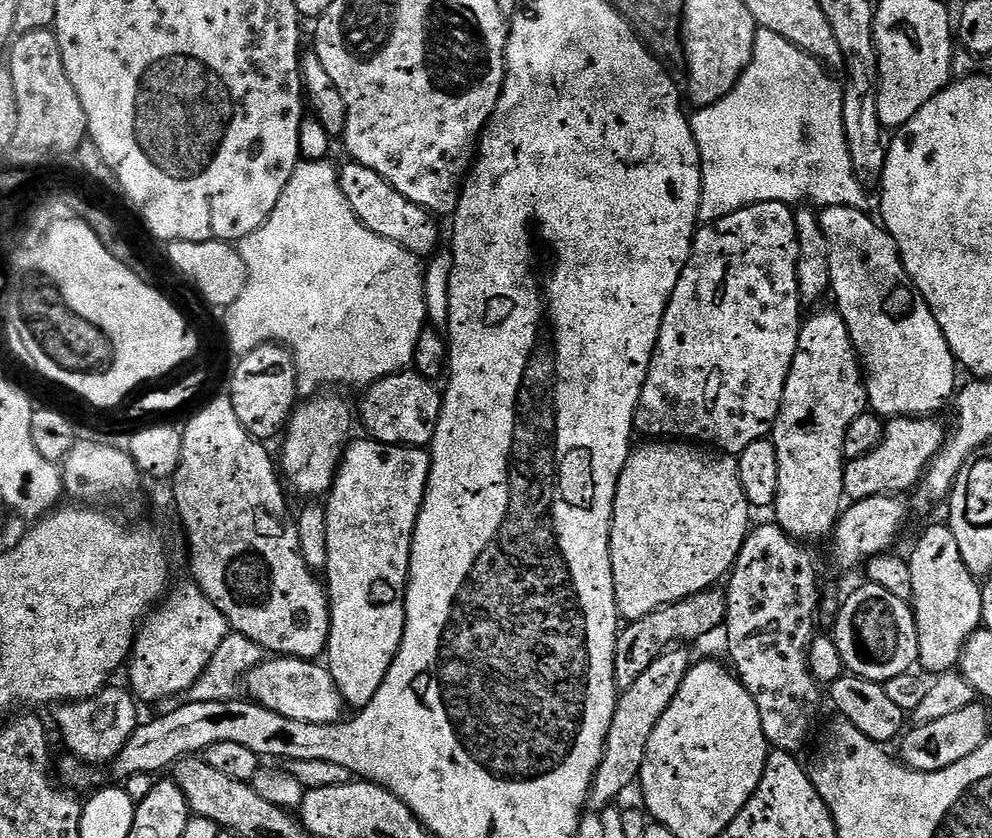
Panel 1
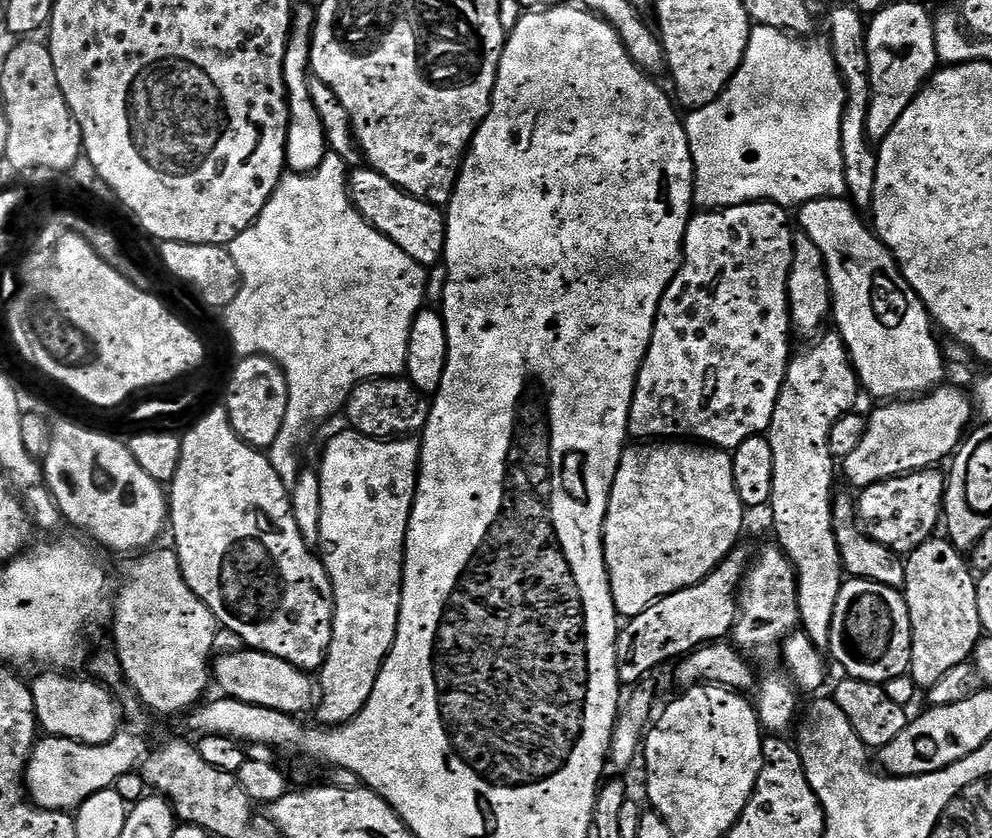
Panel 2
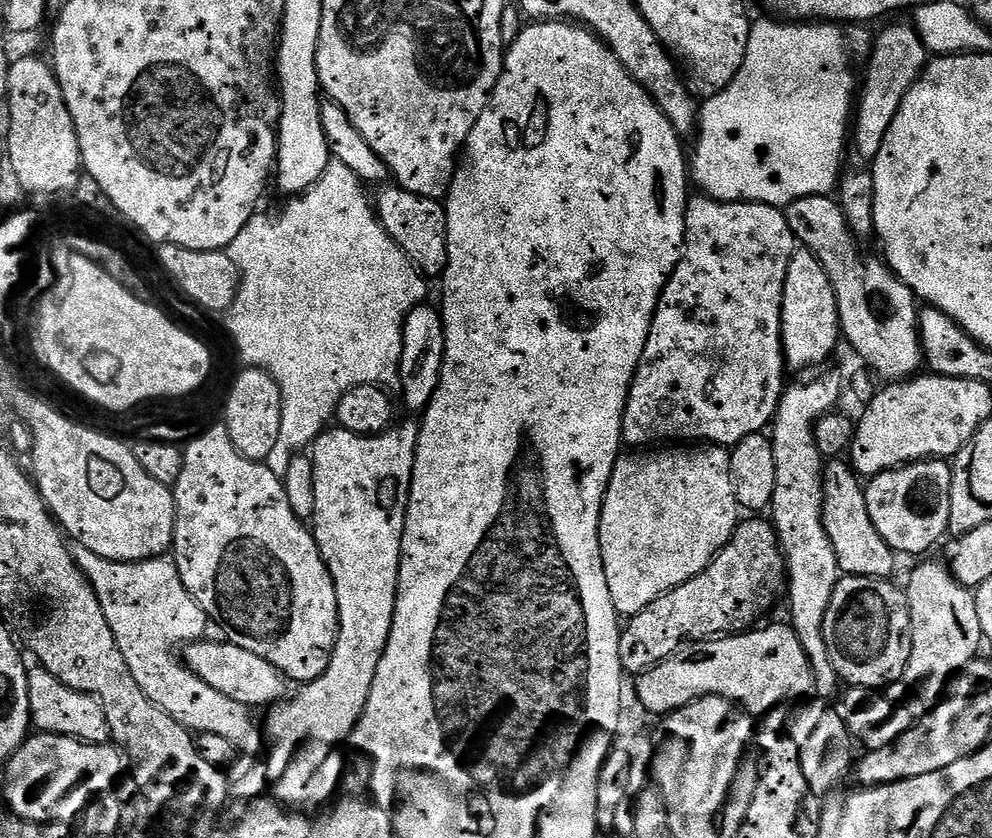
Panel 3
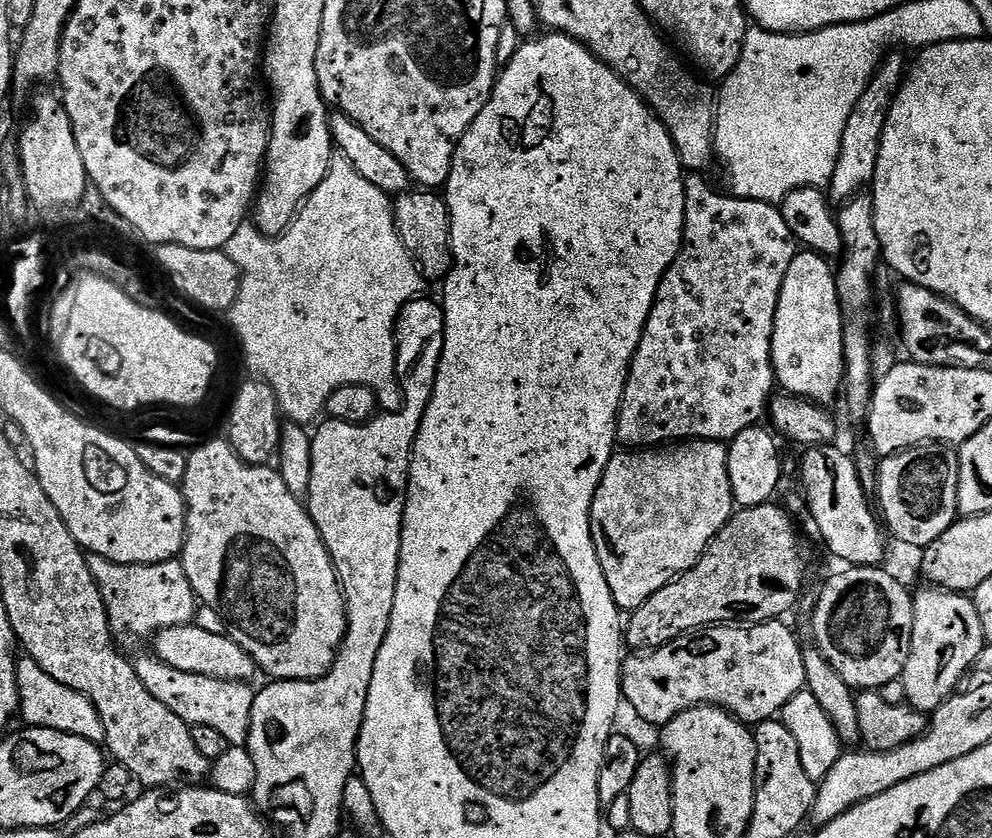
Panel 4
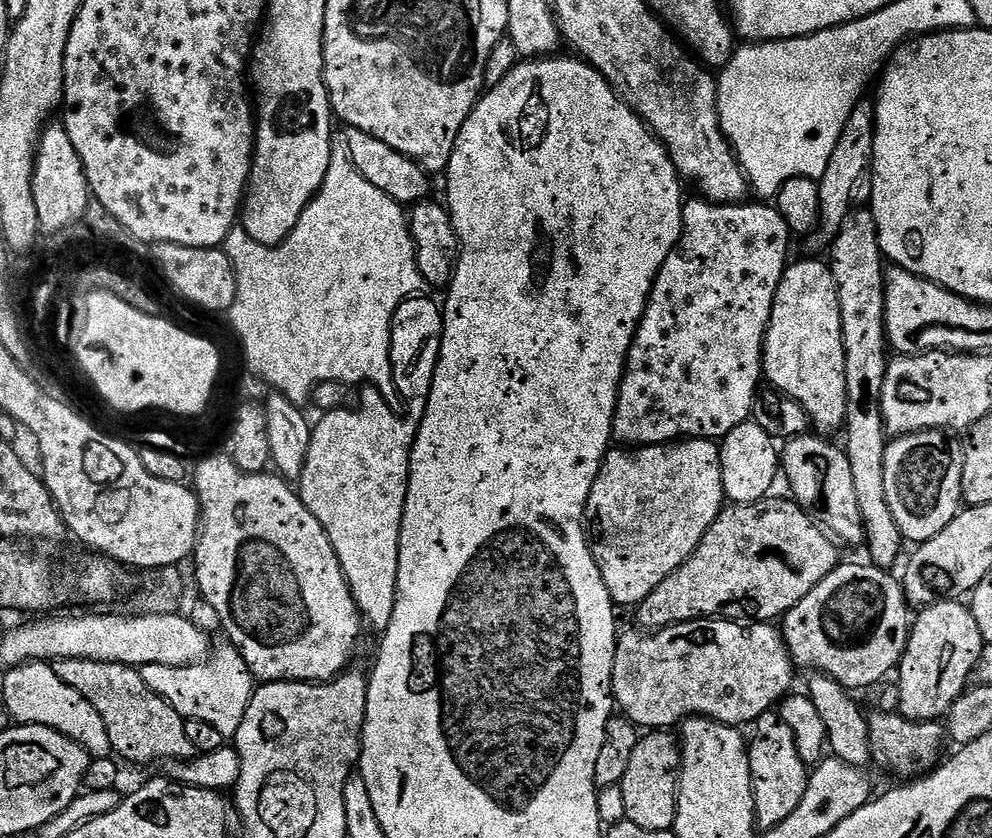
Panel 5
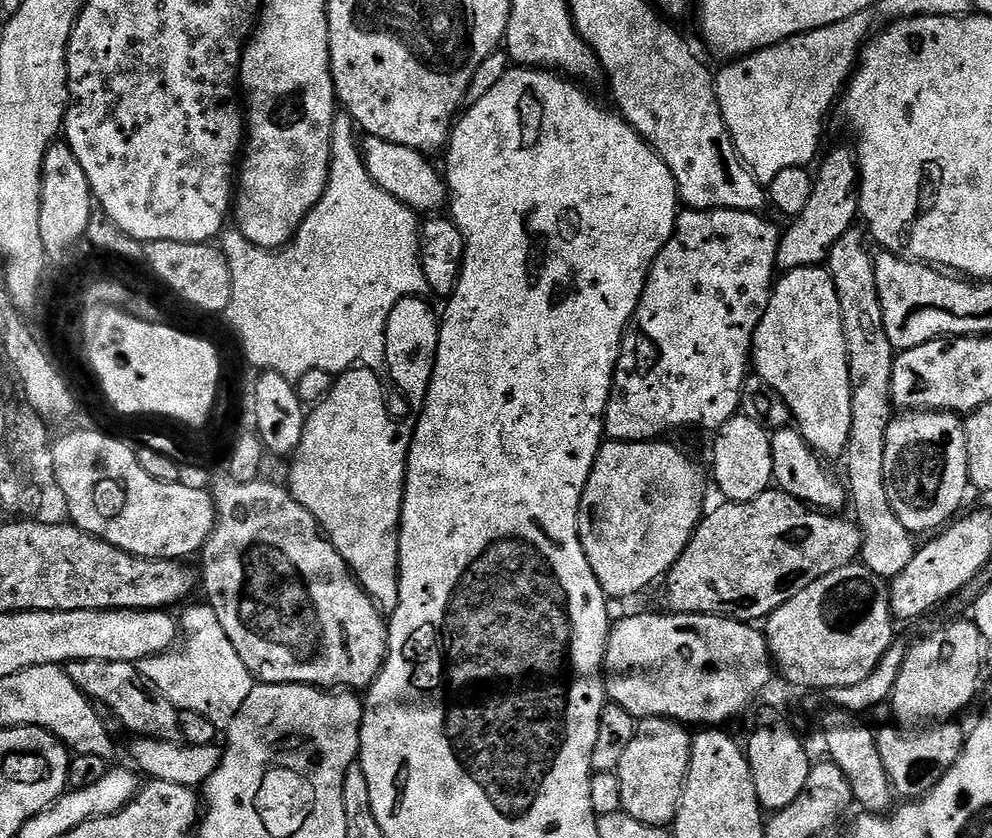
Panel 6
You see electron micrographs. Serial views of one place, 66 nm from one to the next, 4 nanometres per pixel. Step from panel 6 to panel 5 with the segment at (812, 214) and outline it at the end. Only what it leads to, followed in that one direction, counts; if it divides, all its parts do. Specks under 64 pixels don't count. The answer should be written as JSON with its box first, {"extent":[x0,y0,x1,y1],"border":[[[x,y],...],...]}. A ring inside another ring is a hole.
{"extent":[814,102,876,246],"border":[[[868,102],[857,104],[850,114],[846,126],[842,130],[842,138],[838,138],[838,146],[834,146],[834,155],[826,165],[826,174],[818,181],[820,185],[820,223],[814,239],[824,246],[831,245],[840,233],[842,222],[857,203],[867,201],[872,195],[872,159],[874,158],[874,138],[876,137],[876,113]]]}

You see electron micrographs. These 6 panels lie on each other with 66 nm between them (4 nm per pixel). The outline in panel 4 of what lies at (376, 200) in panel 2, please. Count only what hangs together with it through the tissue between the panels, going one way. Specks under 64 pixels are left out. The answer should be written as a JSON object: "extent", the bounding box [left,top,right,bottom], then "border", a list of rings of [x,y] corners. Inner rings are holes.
{"extent":[394,190,452,281],"border":[[[409,190],[397,195],[394,200],[394,211],[396,213],[396,229],[406,246],[406,250],[412,255],[416,265],[424,274],[425,281],[443,281],[452,268],[452,219],[448,213],[448,202],[443,195],[432,190]]]}

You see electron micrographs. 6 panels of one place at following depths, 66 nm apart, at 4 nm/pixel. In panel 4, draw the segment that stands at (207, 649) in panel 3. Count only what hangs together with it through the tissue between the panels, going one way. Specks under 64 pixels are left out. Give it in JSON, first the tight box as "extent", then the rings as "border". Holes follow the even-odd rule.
{"extent":[150,622,257,682],"border":[[[193,622],[157,632],[150,644],[156,659],[166,666],[174,666],[174,670],[215,680],[248,682],[252,675],[257,675],[256,663],[246,650],[242,650],[242,646],[238,646],[238,642],[232,640],[231,635],[224,633],[223,636],[220,632],[211,632],[210,629],[199,628],[198,625],[199,623]]]}

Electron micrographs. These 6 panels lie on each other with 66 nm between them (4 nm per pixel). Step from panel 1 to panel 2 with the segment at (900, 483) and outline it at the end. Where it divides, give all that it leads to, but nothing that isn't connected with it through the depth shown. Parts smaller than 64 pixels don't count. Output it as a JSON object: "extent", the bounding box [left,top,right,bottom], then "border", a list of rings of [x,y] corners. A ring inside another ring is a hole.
{"extent":[842,386,974,490],"border":[[[941,386],[919,398],[901,398],[895,402],[884,402],[876,406],[872,414],[867,417],[862,440],[849,456],[842,460],[843,479],[845,476],[856,490],[863,490],[883,480],[893,480],[911,472],[920,472],[924,468],[936,468],[944,459],[947,461],[965,439],[972,416],[974,420],[974,401],[971,395],[965,389],[963,392],[960,388],[948,387]]]}

